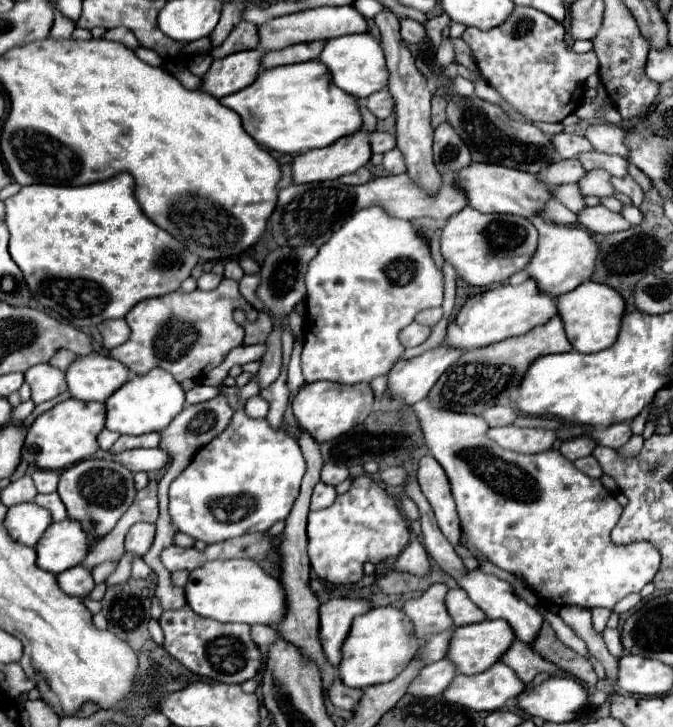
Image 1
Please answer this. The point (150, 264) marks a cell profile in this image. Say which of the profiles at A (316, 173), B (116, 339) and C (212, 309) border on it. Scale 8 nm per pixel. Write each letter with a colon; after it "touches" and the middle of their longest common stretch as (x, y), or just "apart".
A: apart
B: touches (110, 319)
C: touches (147, 298)

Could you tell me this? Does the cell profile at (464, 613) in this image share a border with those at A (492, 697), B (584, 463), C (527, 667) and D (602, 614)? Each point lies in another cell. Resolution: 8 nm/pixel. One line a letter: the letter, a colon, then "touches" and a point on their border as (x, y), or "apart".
A: apart
B: apart
C: apart
D: apart

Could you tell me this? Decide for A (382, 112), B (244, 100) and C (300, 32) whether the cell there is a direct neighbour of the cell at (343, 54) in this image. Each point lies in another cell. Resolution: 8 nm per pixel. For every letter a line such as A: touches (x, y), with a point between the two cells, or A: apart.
A: touches (375, 92)
B: touches (333, 80)
C: touches (347, 34)

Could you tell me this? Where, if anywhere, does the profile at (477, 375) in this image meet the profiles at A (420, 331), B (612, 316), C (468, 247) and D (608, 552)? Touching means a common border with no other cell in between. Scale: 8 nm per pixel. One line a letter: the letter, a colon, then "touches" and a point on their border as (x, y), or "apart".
A: apart
B: touches (565, 331)
C: apart
D: touches (450, 409)

